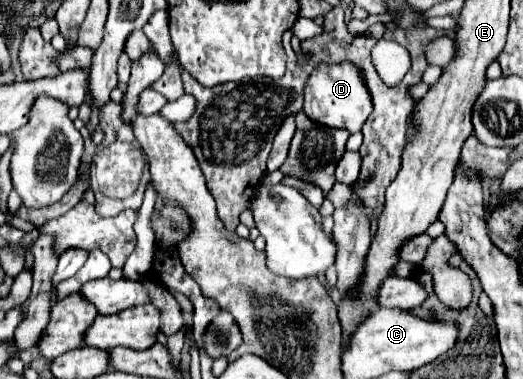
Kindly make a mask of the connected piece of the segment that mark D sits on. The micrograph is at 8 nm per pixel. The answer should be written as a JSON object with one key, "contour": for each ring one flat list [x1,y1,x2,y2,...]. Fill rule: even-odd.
{"contour":[[321,64,307,80,303,112,317,124,347,130,349,134,355,134,363,128,371,110,373,110,371,96,365,88,361,72,351,64,335,64,335,66]]}

